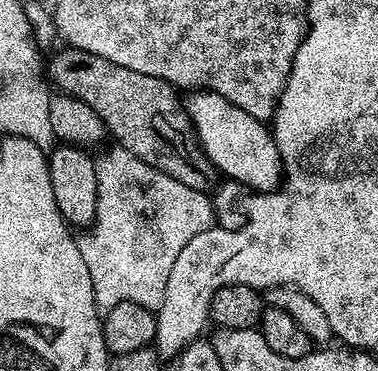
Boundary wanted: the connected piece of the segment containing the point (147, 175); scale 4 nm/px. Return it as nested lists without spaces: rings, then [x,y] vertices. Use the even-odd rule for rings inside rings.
[[[115,146],[112,149],[107,160],[103,164],[101,162],[97,170],[97,214],[93,231],[84,233],[78,239],[78,249],[81,250],[85,266],[89,266],[95,305],[99,307],[100,313],[106,314],[121,302],[137,302],[137,306],[157,310],[164,302],[165,285],[178,255],[197,234],[210,231],[214,225],[214,205],[206,193],[169,178],[124,148]]]

